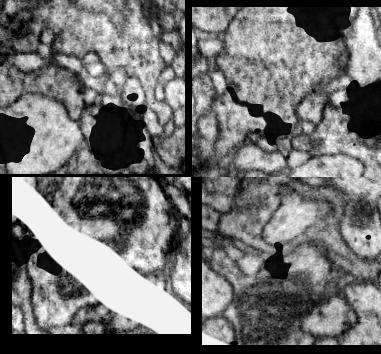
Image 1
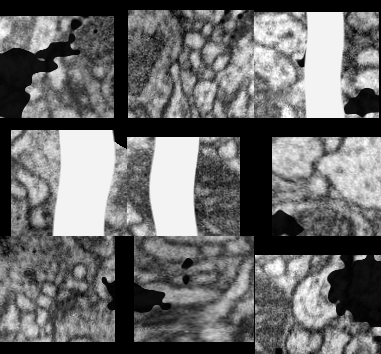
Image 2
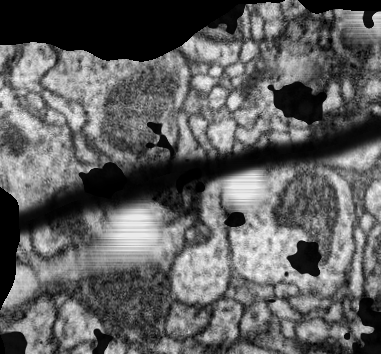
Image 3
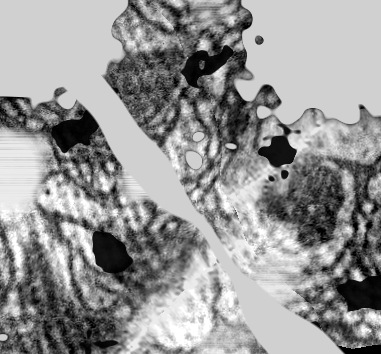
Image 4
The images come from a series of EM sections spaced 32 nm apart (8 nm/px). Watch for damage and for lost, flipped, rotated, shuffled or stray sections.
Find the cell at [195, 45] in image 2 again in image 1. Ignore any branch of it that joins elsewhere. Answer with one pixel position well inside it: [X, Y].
[210, 47]

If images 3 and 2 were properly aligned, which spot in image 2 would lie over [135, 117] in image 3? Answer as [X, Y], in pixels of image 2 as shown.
[134, 68]

